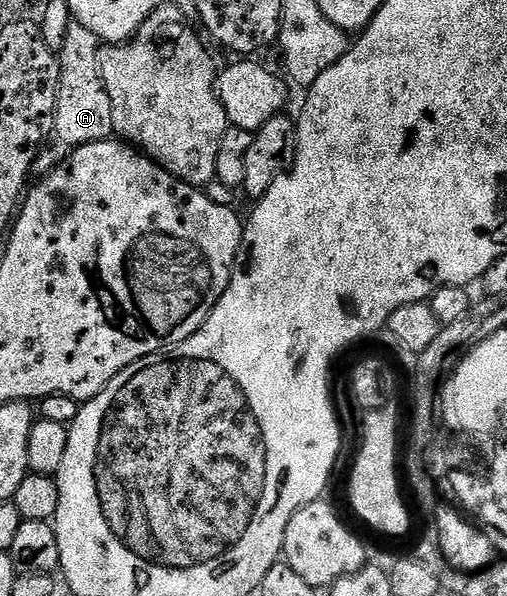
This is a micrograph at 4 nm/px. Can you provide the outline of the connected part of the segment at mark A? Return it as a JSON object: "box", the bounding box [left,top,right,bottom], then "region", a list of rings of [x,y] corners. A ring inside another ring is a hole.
{"box":[54,21,113,149],"region":[[[72,21],[69,33],[65,33],[65,41],[57,51],[59,96],[55,110],[54,134],[57,139],[59,135],[60,141],[68,143],[68,148],[71,149],[109,139],[113,135],[113,109],[99,72],[100,46],[101,40],[93,33],[89,33],[85,25]]]}

